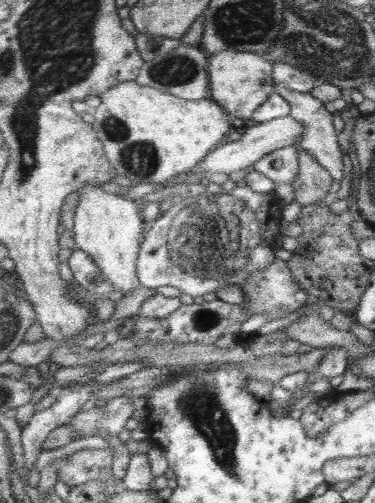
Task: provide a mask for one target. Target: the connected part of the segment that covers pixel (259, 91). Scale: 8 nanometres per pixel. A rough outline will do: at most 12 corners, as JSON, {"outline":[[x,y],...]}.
{"outline":[[210,54],[211,98],[238,118],[276,91],[265,55]]}

